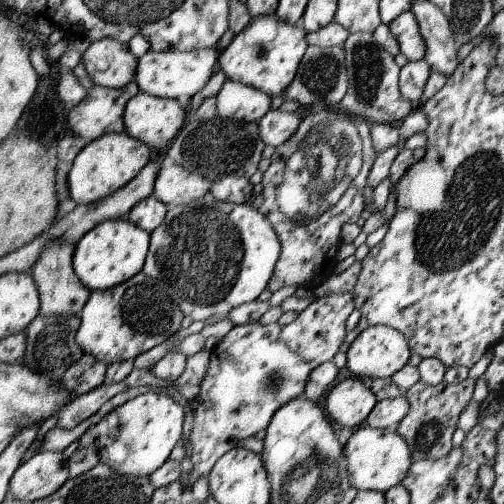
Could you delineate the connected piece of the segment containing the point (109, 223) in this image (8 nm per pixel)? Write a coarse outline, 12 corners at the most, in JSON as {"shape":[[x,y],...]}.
{"shape":[[104,220],[76,244],[72,268],[89,291],[143,270],[150,233]]}

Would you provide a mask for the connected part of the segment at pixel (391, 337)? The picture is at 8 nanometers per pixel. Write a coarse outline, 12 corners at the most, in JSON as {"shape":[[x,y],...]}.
{"shape":[[388,325],[359,333],[345,366],[365,381],[406,366],[406,337]]}

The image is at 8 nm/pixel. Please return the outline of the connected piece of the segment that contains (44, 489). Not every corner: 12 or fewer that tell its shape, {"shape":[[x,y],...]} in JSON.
{"shape":[[40,452],[16,469],[8,495],[24,502],[60,490],[63,452]]}

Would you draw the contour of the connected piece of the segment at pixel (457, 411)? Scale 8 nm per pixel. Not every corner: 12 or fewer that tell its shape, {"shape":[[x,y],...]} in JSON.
{"shape":[[474,378],[418,381],[396,434],[412,462],[440,460],[472,400]]}

